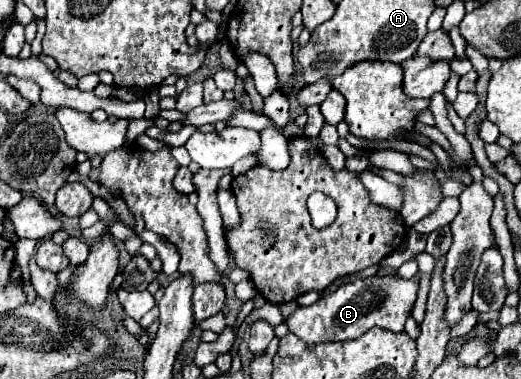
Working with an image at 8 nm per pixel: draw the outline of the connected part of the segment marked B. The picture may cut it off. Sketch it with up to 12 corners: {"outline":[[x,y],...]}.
{"outline":[[420,274],[348,280],[298,306],[286,326],[308,344],[402,332]]}

